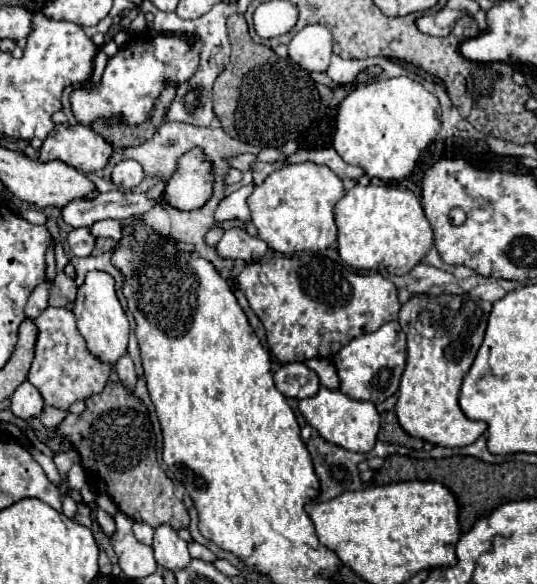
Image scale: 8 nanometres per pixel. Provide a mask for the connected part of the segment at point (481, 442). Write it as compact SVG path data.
M480 436L474 444L464 446L464 448L458 448L456 452L458 454L466 454L466 456L476 456L476 458L480 458L484 462L492 462L492 464L500 464L502 462L500 456L494 456L494 454L488 452L488 448L486 448L486 436Z

